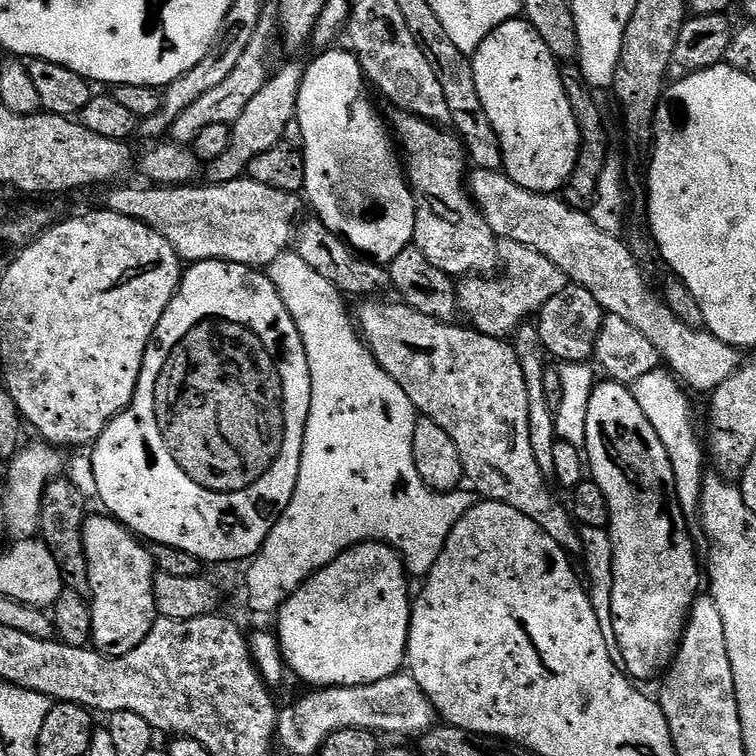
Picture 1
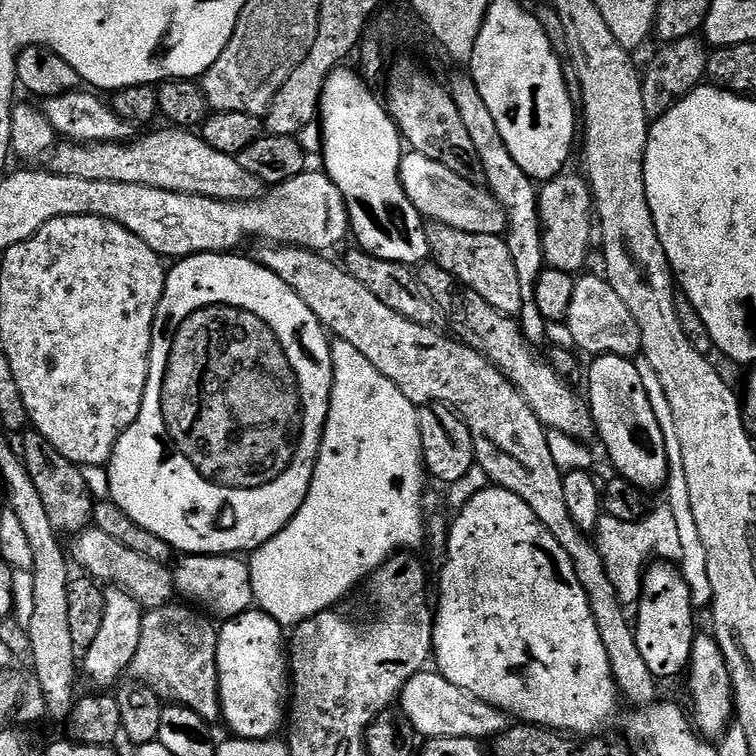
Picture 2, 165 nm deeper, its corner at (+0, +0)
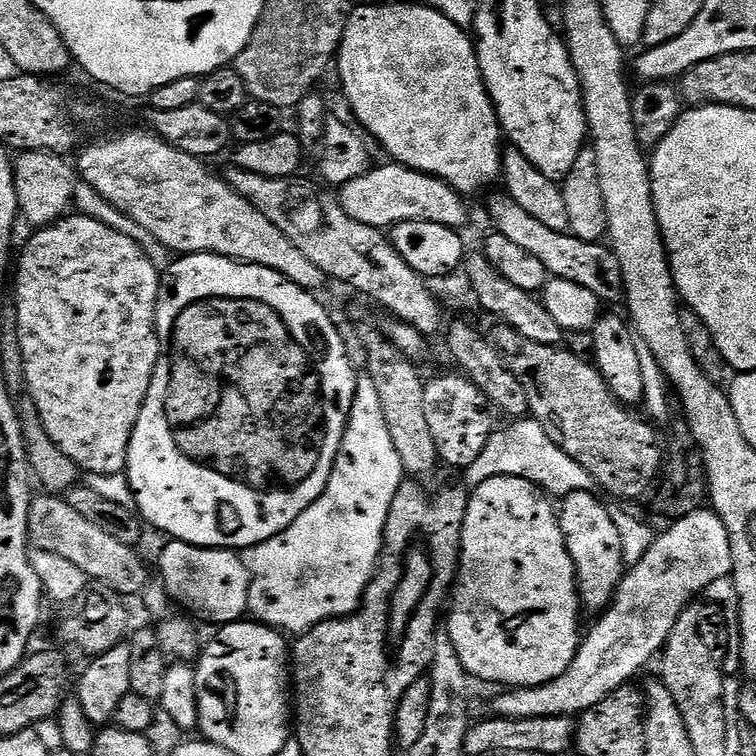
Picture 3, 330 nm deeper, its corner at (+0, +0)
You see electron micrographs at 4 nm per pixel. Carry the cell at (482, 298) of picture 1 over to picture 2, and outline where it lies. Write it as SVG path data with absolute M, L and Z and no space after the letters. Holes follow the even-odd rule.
M561 174L552 180L543 181L539 189L541 209L552 208L552 221L543 229L544 263L547 267L563 272L579 273L588 260L588 251L594 244L594 201L592 190L583 175Z

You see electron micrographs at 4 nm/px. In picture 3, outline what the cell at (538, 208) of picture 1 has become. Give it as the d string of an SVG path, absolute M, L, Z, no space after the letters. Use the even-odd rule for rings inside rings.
M387 162L379 168L373 166L363 176L354 178L338 188L340 205L358 222L371 228L391 230L398 224L414 222L434 222L438 226L463 229L468 220L465 197L451 188L445 180L428 176L425 172L415 172L405 164Z

